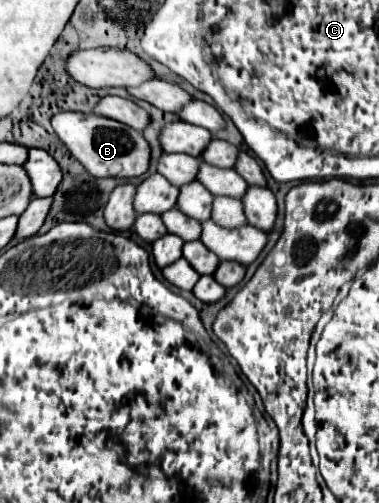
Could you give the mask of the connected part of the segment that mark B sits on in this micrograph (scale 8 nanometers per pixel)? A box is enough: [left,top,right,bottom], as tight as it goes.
[52,112,150,178]

